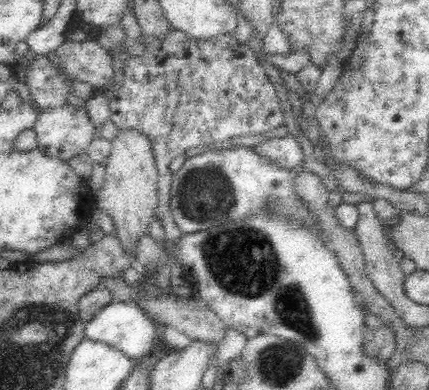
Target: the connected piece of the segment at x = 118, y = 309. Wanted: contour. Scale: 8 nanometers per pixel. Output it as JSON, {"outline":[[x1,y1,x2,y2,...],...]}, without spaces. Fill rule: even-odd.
{"outline":[[113,301,100,309,92,321,84,325,84,334,86,338,92,341,100,341,114,349,123,351,128,357,136,361,146,356,159,333,154,327,156,322,147,317,142,309,137,309,131,301,119,302]]}

